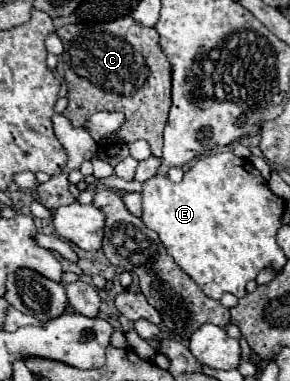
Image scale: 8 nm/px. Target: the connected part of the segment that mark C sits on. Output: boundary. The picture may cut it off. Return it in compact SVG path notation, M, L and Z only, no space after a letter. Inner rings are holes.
M124 16L112 22L104 24L66 24L56 30L58 38L64 44L64 78L68 86L68 106L64 110L64 116L74 124L74 126L84 126L86 118L90 118L96 112L114 112L120 110L126 116L126 122L118 128L118 132L110 134L106 142L124 142L130 144L138 138L144 138L154 156L162 156L162 132L168 120L168 110L170 110L170 94L172 94L172 66L168 58L162 54L160 42L158 42L158 32L156 28L142 26L136 22L132 16ZM124 80L130 80L130 94L124 92Z

